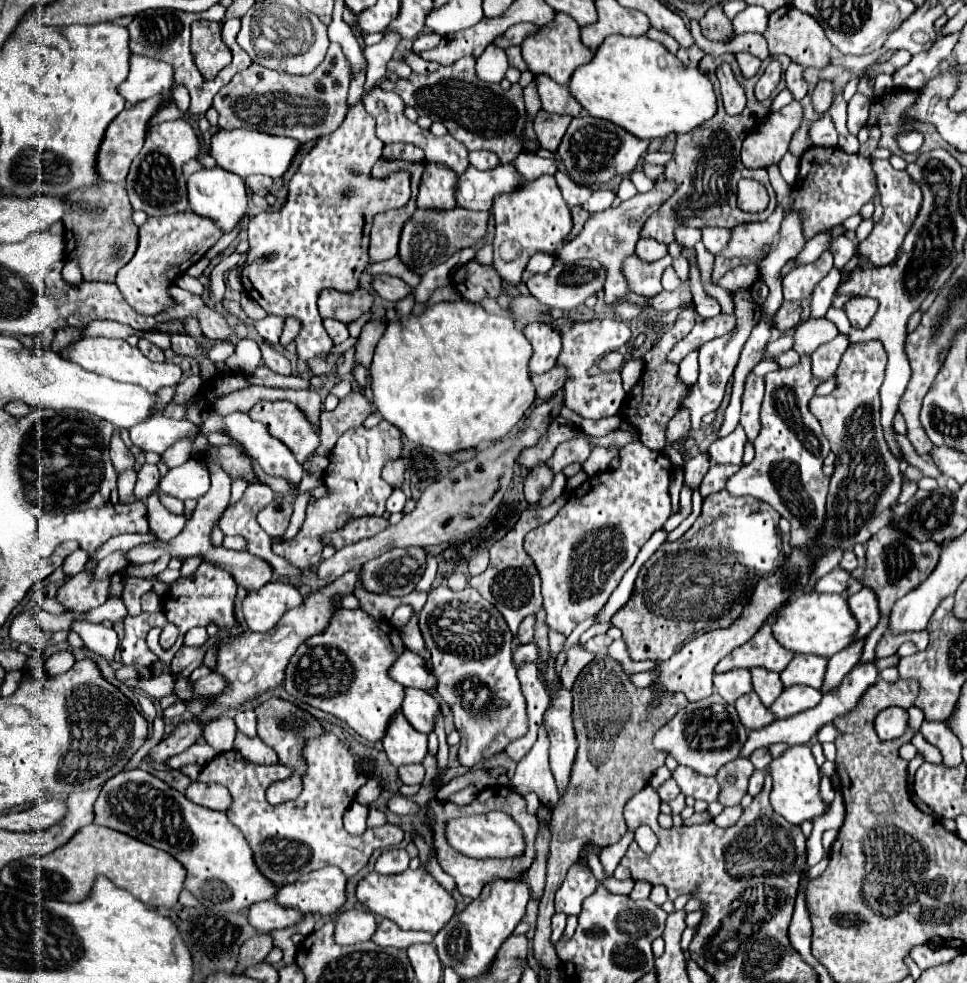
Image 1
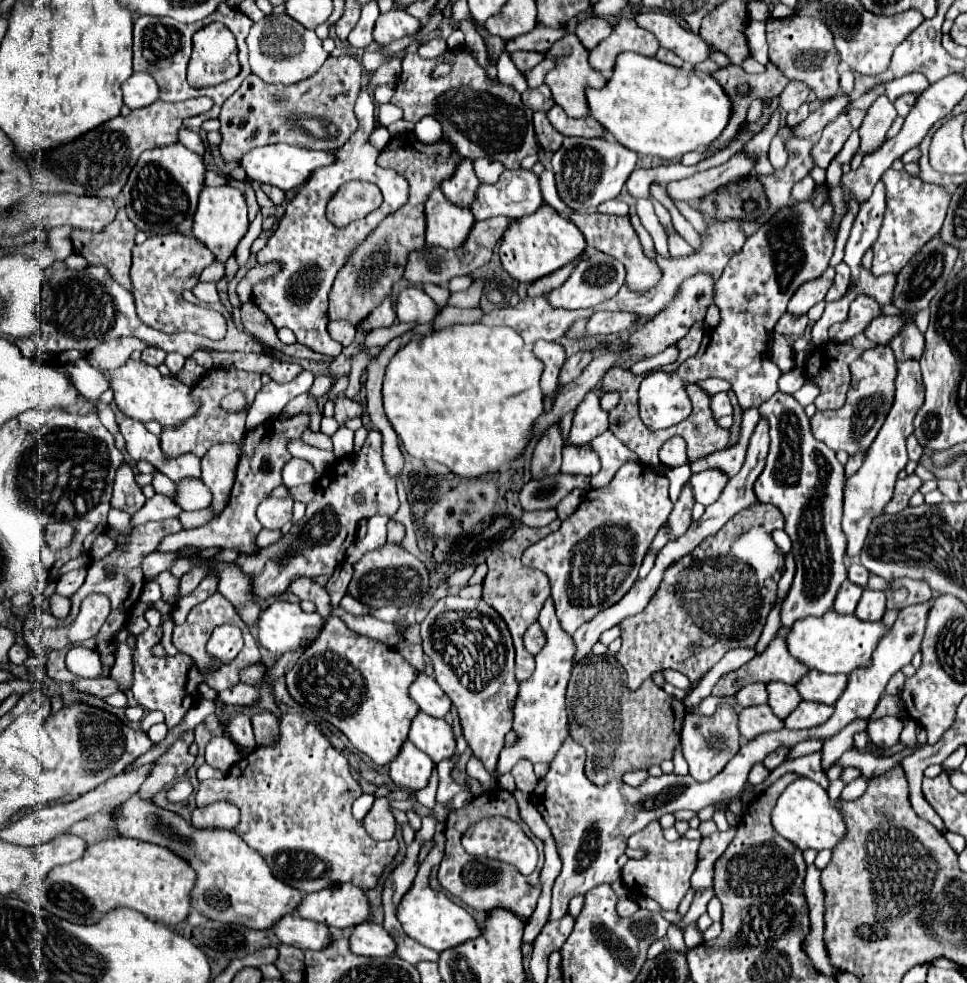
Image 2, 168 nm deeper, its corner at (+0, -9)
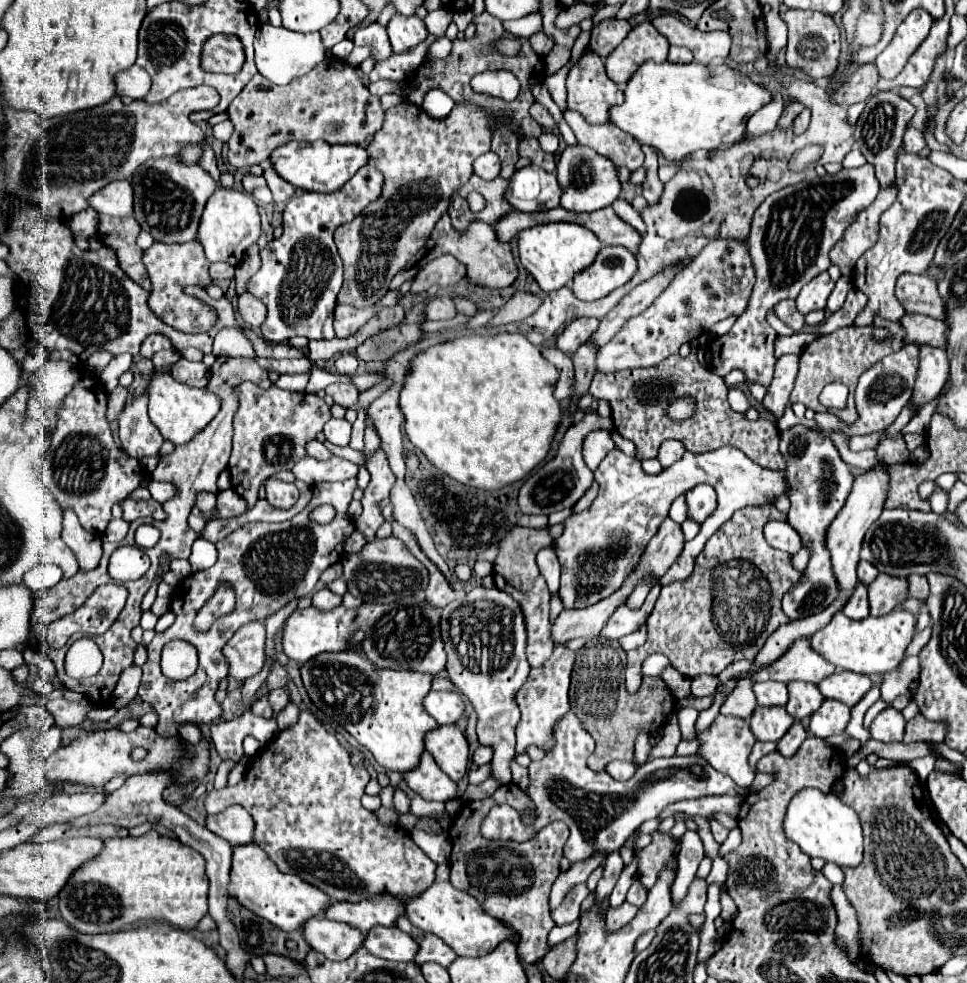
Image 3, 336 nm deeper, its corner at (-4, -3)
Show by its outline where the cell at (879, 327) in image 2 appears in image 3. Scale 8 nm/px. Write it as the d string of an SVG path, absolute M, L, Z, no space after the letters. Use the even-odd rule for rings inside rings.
M905 315L901 325L907 329L907 343L917 345L933 345L939 349L947 347L947 325L945 321L923 317L923 315Z

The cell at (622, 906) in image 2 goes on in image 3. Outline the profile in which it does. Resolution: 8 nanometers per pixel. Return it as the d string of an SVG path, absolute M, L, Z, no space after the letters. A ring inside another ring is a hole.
M623 903L623 905L617 907L617 909L609 907L607 917L605 917L605 929L607 929L607 933L619 931L619 929L625 927L635 915L637 915L637 907L629 905L629 903Z

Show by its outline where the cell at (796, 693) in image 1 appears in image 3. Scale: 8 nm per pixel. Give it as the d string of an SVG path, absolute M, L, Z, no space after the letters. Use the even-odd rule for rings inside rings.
M827 699L819 711L811 715L811 733L817 737L831 737L831 735L841 735L845 733L845 727L851 721L851 707Z

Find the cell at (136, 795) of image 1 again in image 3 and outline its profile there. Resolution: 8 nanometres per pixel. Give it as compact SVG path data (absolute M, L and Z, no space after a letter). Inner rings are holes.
M243 845L243 847L233 849L229 895L237 897L241 905L251 909L259 917L267 919L281 931L303 929L305 921L309 921L311 917L323 915L327 905L331 905L331 899L321 889L315 889L301 877L281 873L259 845Z

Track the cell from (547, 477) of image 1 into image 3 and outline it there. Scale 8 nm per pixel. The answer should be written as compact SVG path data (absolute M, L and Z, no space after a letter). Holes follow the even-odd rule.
M587 339L583 345L579 345L579 349L573 355L573 363L575 363L575 397L571 399L571 411L577 409L579 397L587 393L589 383L595 375L595 355L597 349L591 343L591 339Z

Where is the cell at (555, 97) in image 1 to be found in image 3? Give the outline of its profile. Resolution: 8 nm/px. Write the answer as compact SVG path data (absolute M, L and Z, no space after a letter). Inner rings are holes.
M567 109L563 113L565 121L577 135L579 145L595 149L595 153L607 157L615 167L627 167L635 171L643 165L643 151L641 145L629 133L623 133L617 125L589 125L577 111Z

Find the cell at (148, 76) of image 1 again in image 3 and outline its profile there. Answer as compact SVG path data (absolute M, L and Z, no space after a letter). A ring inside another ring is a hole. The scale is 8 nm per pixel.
M133 65L131 69L119 71L115 75L115 87L119 97L129 95L133 99L143 99L151 87L151 77L139 65Z

